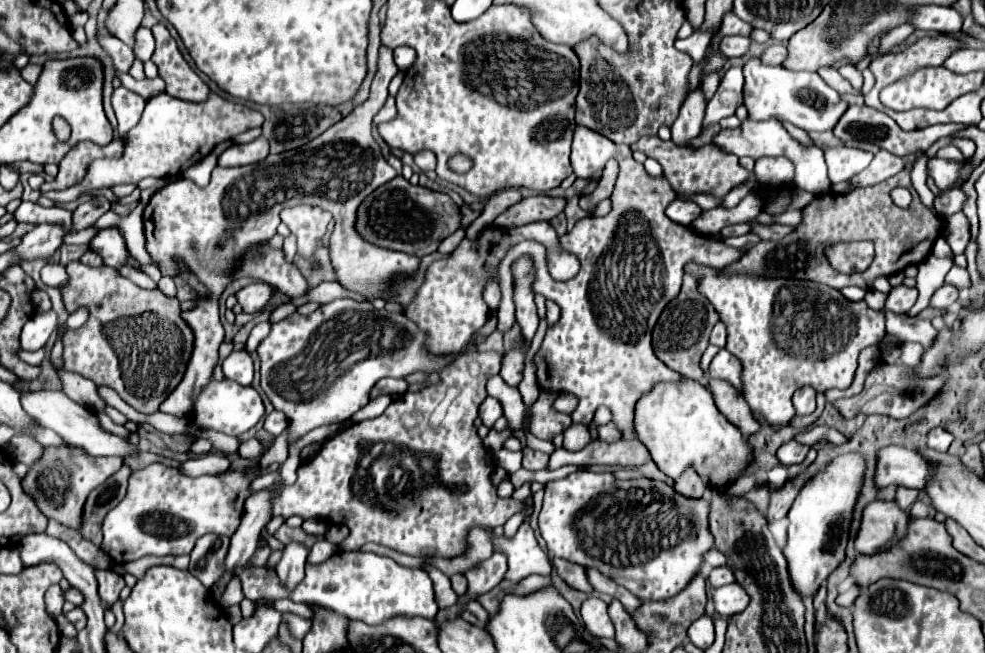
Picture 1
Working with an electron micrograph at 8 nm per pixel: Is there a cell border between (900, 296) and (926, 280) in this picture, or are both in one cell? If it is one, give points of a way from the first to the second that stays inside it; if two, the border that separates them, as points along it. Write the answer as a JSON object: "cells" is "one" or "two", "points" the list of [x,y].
{"cells":"two","points":[[906,314],[906,312],[909,311],[909,309],[911,309],[911,307],[913,307],[913,305],[917,302],[918,291],[916,288]]}

